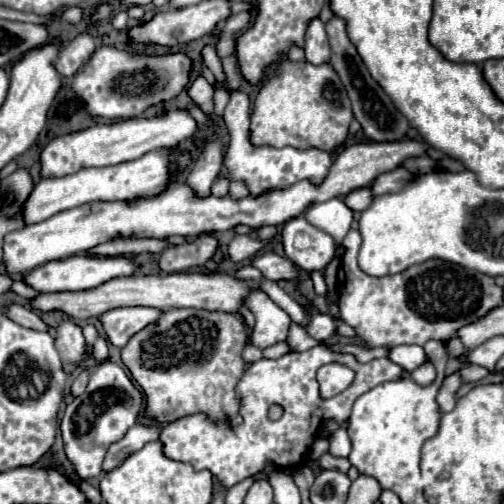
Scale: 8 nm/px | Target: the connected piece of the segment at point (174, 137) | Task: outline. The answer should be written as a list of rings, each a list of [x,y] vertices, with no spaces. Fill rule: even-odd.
[[[187,109],[167,111],[155,117],[135,117],[117,123],[99,123],[79,133],[55,137],[41,151],[41,177],[61,177],[83,167],[105,167],[123,161],[139,159],[141,155],[159,147],[177,147],[197,133],[197,121]]]

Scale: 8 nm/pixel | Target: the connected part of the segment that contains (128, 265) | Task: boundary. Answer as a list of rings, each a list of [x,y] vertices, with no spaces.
[[[73,255],[59,261],[49,261],[25,275],[25,281],[41,293],[59,293],[59,291],[85,291],[95,289],[115,277],[129,277],[137,273],[139,265],[127,257],[91,257],[91,255]]]

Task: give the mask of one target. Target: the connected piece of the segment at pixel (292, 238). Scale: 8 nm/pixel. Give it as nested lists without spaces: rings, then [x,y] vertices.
[[[295,217],[283,227],[285,255],[305,271],[321,271],[335,257],[335,241],[325,231]]]

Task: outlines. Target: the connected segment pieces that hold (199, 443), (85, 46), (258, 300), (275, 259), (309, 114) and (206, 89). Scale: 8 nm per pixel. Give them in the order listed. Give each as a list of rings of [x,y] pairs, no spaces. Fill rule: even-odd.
[[[317,345],[303,353],[289,351],[279,359],[259,359],[257,363],[251,363],[247,367],[241,381],[237,383],[237,399],[243,417],[243,423],[239,427],[231,427],[227,419],[211,421],[209,417],[205,417],[205,413],[195,413],[165,425],[159,441],[163,443],[165,455],[169,459],[191,463],[195,471],[211,471],[223,487],[233,487],[235,483],[253,477],[255,473],[263,471],[267,463],[273,463],[281,469],[291,467],[291,471],[295,471],[297,467],[303,467],[307,463],[311,445],[317,439],[323,421],[347,421],[351,407],[359,395],[367,393],[379,383],[399,381],[401,373],[403,367],[393,363],[391,359],[373,359],[369,363],[359,363],[353,355],[331,351],[327,345]],[[327,363],[343,363],[357,373],[353,385],[331,399],[323,399],[319,395],[319,383],[315,379],[317,369]],[[271,403],[281,403],[285,409],[279,421],[269,421],[267,417]]]
[[[81,33],[79,37],[75,37],[65,49],[61,49],[57,61],[55,61],[55,69],[61,77],[71,77],[77,73],[77,69],[93,55],[95,51],[95,39],[87,33]]]
[[[251,289],[245,307],[255,315],[255,329],[251,333],[251,345],[265,349],[287,339],[291,317],[277,307],[261,289]]]
[[[267,251],[267,253],[263,253],[263,255],[253,257],[251,265],[261,271],[263,279],[279,281],[279,279],[293,279],[293,277],[297,277],[295,265],[293,265],[287,257],[279,257],[279,255],[273,253],[273,251]]]
[[[281,59],[277,63],[277,73],[263,83],[255,97],[251,113],[251,143],[333,151],[343,145],[351,121],[351,101],[329,63],[311,65],[309,61]]]
[[[205,77],[195,79],[195,81],[189,85],[187,91],[189,91],[189,95],[193,97],[193,101],[195,101],[207,115],[213,113],[213,87],[207,83]]]

